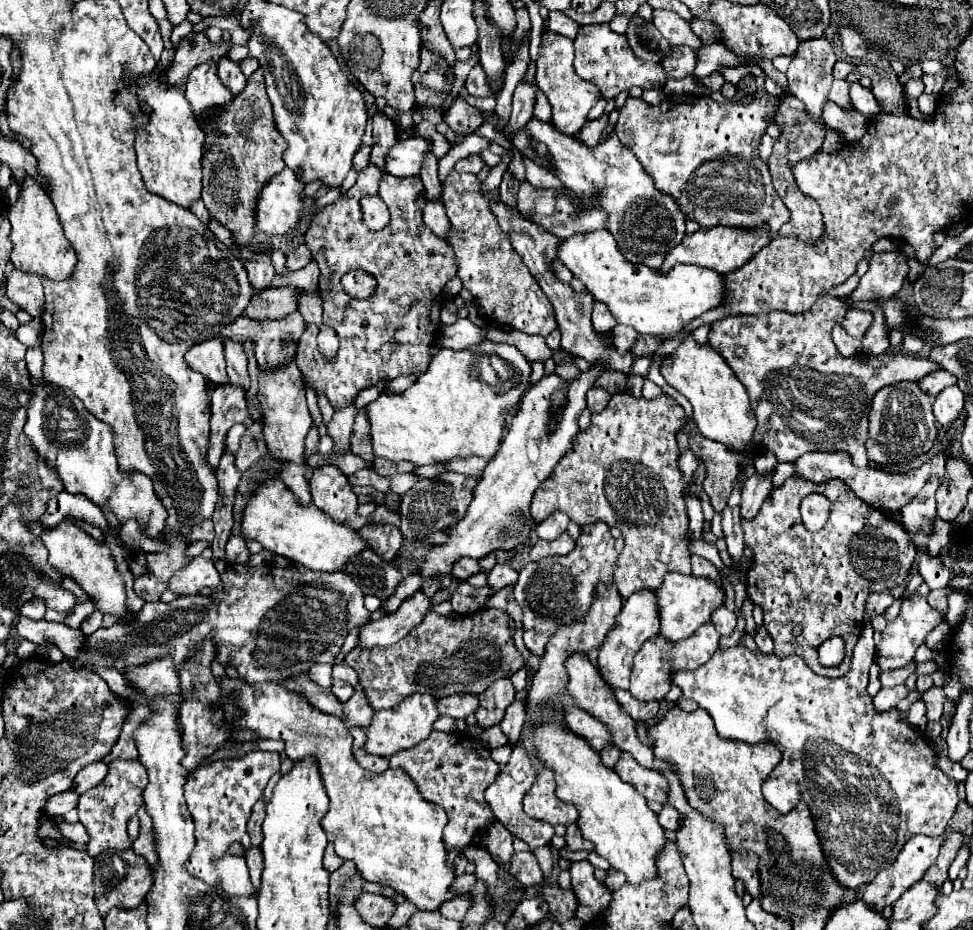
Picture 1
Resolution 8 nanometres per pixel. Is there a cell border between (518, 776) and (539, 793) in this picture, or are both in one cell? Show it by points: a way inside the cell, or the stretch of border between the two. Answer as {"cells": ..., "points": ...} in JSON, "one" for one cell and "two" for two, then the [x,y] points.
{"cells":"two","points":[[536,775],[535,782],[523,797],[523,811],[531,819],[538,819],[554,826]]}

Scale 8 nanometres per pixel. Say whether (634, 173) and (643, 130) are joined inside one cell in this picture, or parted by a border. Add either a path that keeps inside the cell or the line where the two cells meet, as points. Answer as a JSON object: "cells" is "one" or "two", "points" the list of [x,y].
{"cells":"two","points":[[623,141],[624,146],[627,146],[635,154],[635,157],[645,168],[645,171],[652,177],[655,187],[659,191],[668,194]]}

